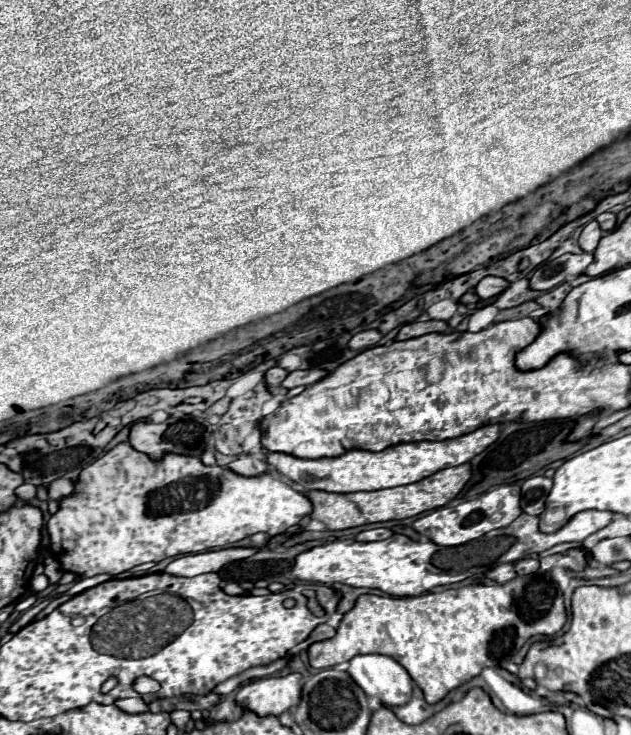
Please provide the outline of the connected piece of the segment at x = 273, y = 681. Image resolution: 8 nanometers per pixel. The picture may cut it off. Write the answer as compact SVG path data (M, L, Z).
M299 673L259 679L249 685L243 685L237 691L235 701L259 717L277 717L299 705L301 679L303 677Z

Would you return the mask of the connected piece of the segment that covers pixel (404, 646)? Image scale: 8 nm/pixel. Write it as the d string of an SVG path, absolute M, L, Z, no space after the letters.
M529 575L515 577L505 585L467 585L457 589L443 589L419 597L381 597L381 595L361 595L355 607L345 613L339 623L337 635L323 643L313 643L309 647L309 663L315 669L327 669L343 661L351 661L355 655L363 653L379 653L393 657L401 663L411 679L419 685L429 705L439 703L449 691L477 677L485 667L495 667L501 661L511 659L525 641L535 635L555 635L565 625L565 607L563 595L557 583L553 583L547 575Z

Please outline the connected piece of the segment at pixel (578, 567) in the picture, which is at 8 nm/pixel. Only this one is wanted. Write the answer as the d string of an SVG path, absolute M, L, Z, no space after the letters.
M571 549L567 553L559 553L559 555L541 559L543 571L549 571L553 567L563 567L569 571L583 571L587 565L589 565L589 557L587 557L587 551L583 551L583 549Z

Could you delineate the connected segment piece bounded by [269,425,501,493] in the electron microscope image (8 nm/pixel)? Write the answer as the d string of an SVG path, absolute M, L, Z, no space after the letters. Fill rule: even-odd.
M485 425L473 433L445 439L445 441L419 441L419 443L401 443L389 447L381 453L365 451L365 449L351 449L339 457L323 457L323 459L299 459L289 457L285 453L269 453L269 463L277 467L277 471L291 481L305 487L305 491L329 491L329 493L355 493L355 491L379 491L387 487L399 487L417 483L433 473L463 465L471 461L475 455L483 453L493 441L497 441L501 433L501 425Z

